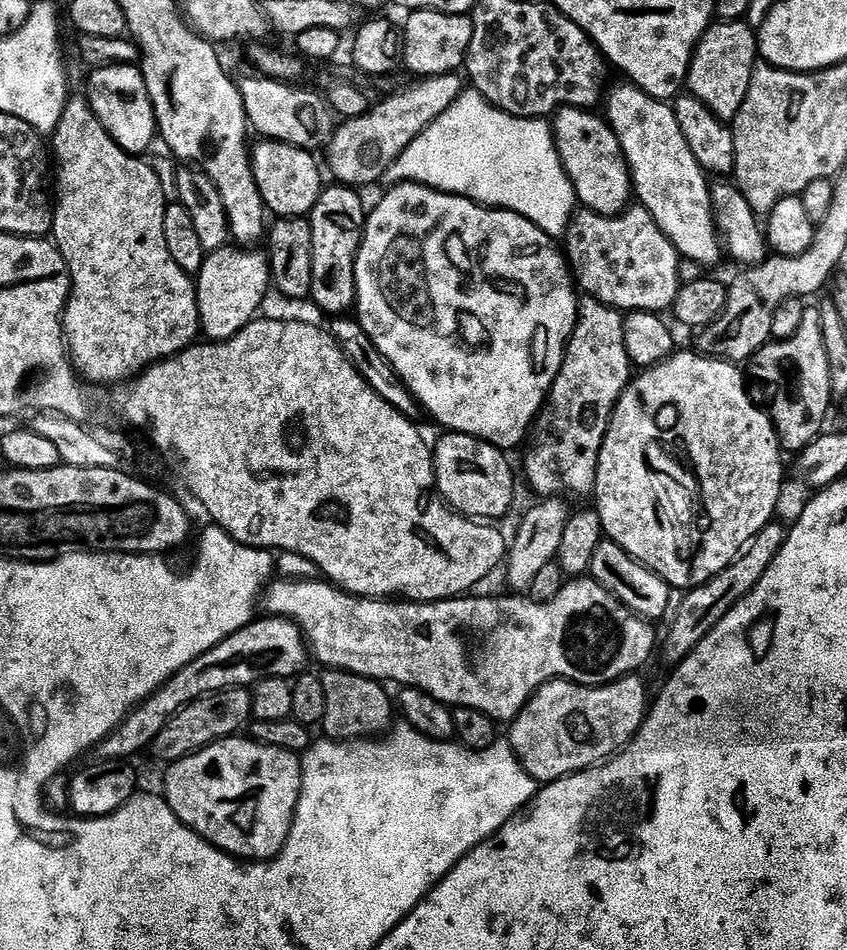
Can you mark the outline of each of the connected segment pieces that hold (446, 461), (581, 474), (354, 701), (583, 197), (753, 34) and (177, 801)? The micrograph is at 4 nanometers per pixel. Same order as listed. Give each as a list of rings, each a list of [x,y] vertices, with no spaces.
[[[445,431],[444,437],[434,444],[432,463],[436,466],[436,490],[444,497],[449,508],[469,518],[483,518],[495,521],[495,516],[504,516],[512,504],[512,491],[516,488],[516,476],[512,473],[512,464],[505,453],[494,444],[487,444],[477,436],[467,436],[461,432]]]
[[[581,295],[576,306],[576,325],[568,337],[560,372],[548,390],[534,434],[527,437],[523,449],[524,472],[537,497],[556,498],[564,494],[560,492],[584,496],[595,489],[596,467],[602,442],[610,436],[612,411],[633,372],[634,365],[626,354],[621,309],[603,304],[597,296]]]
[[[345,670],[325,671],[320,676],[320,680],[326,696],[322,728],[328,731],[325,733],[329,737],[345,742],[353,738],[368,738],[373,734],[383,733],[393,723],[391,720],[394,702],[393,699],[391,702],[387,694],[384,693],[385,685],[381,681],[372,680],[368,676],[359,676],[354,672]]]
[[[561,108],[555,113],[550,127],[564,173],[574,186],[577,201],[589,212],[617,216],[633,199],[632,174],[614,130],[603,115],[596,114],[587,108]]]
[[[743,19],[713,22],[708,25],[692,52],[686,81],[687,91],[699,97],[720,120],[731,122],[748,96],[750,78],[757,63],[758,32],[751,23]]]
[[[237,734],[229,736],[227,740],[215,740],[180,760],[171,761],[167,765],[168,773],[164,776],[162,795],[177,818],[190,831],[198,833],[206,843],[245,862],[273,860],[284,848],[300,797],[300,756],[269,744],[259,744],[251,738],[243,740],[242,737]]]

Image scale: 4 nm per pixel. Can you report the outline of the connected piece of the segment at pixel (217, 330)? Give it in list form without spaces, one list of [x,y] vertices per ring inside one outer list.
[[[225,246],[204,257],[204,264],[195,273],[194,283],[198,298],[200,332],[209,341],[228,340],[238,334],[250,321],[257,319],[264,295],[270,292],[272,271],[268,268],[268,258],[263,251],[249,250],[244,246]]]

